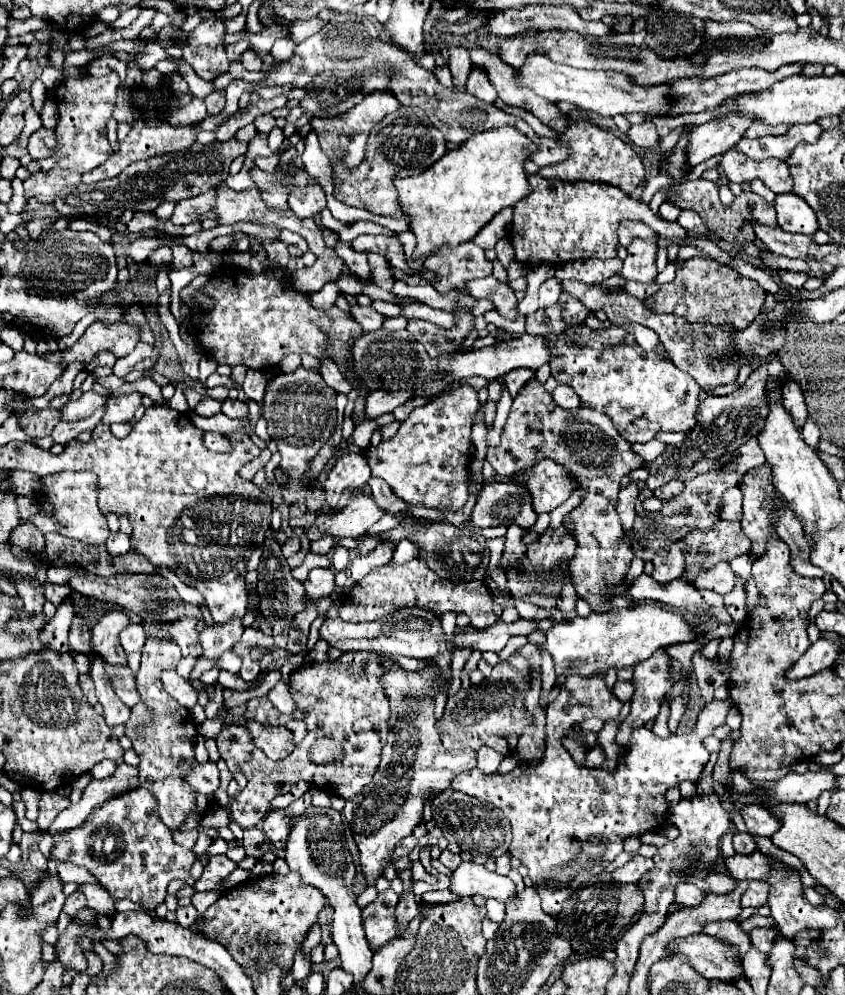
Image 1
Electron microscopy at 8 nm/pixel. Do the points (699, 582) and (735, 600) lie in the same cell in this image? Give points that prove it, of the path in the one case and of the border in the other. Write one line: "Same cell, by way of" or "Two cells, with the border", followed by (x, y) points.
Two cells, with the border (723, 596), (725, 594), (728, 594), (730, 591), (733, 591), (733, 588), (735, 587), (735, 576)

